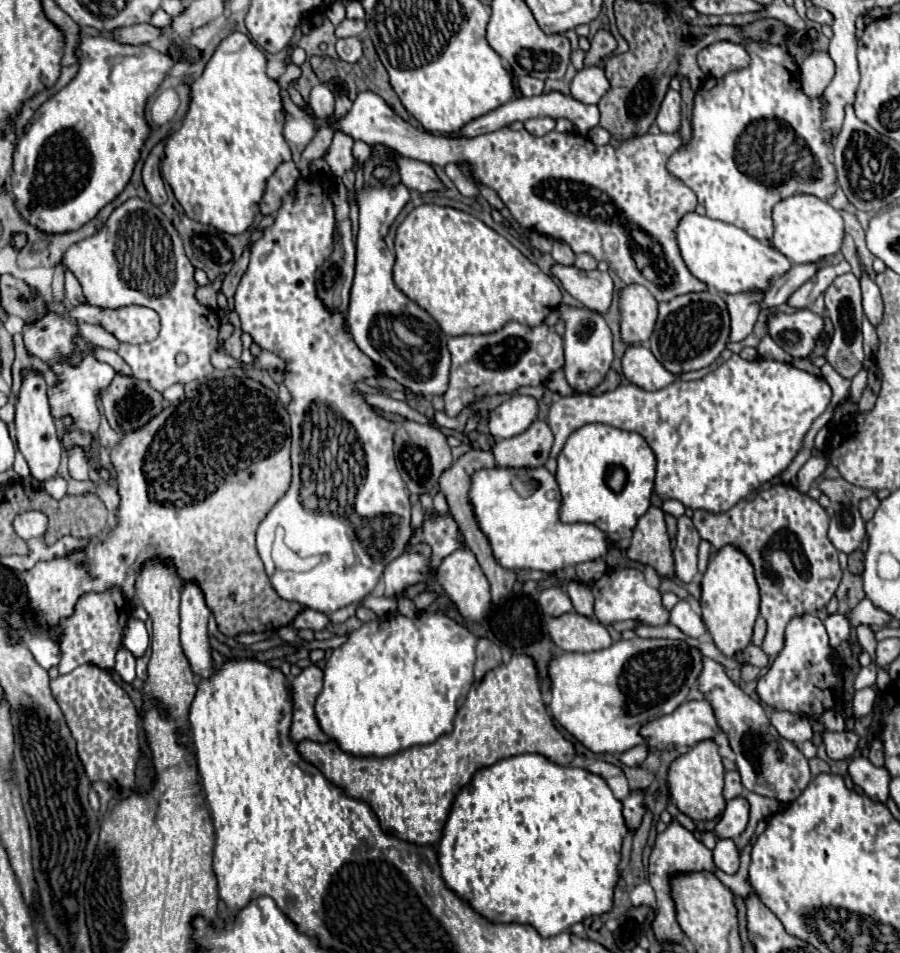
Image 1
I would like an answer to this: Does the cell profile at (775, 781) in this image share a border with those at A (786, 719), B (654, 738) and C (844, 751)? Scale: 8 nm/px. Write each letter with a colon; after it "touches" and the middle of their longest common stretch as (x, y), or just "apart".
A: touches (782, 735)
B: touches (713, 713)
C: apart

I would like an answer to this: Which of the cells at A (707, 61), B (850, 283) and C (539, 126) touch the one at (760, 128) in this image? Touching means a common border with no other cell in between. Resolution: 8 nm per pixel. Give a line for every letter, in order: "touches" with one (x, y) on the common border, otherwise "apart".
A: touches (734, 69)
B: apart
C: apart

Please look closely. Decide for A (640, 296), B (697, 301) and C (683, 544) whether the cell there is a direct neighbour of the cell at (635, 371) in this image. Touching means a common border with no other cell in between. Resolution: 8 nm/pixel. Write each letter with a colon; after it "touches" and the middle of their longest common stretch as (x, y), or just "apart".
A: touches (637, 343)
B: touches (660, 361)
C: apart

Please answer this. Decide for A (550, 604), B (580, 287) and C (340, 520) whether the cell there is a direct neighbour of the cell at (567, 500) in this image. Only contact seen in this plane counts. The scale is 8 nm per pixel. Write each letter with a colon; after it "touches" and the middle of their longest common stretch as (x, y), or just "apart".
A: apart
B: apart
C: apart

